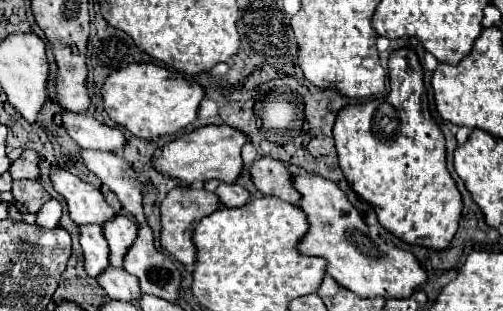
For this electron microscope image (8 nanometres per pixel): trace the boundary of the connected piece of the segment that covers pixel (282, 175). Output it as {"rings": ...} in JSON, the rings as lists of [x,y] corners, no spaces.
{"rings":[[[262,157],[252,165],[250,173],[252,173],[256,187],[264,195],[274,195],[294,205],[300,203],[302,195],[294,187],[294,175],[288,163],[272,159],[272,157]]]}

